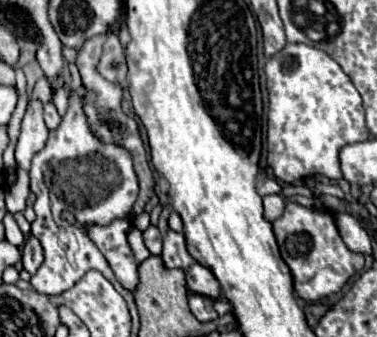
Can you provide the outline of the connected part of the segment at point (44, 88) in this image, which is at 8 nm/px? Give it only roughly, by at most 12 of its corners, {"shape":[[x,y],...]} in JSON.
{"shape":[[46,76],[34,84],[28,102],[50,100],[50,82]]}

